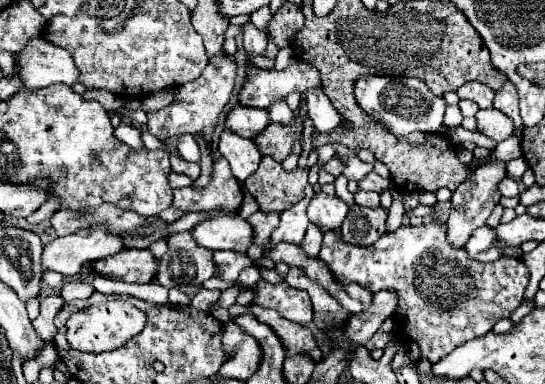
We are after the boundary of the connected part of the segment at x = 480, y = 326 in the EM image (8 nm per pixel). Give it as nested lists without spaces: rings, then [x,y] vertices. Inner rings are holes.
[[[429,221],[419,227],[401,225],[397,231],[385,233],[379,241],[375,241],[369,247],[351,245],[343,241],[343,237],[337,231],[325,231],[319,261],[323,261],[325,265],[329,263],[327,265],[329,271],[341,285],[359,283],[371,293],[383,289],[393,291],[397,295],[395,319],[399,321],[400,334],[404,337],[400,340],[403,343],[404,341],[417,343],[421,359],[429,359],[431,363],[437,363],[455,347],[489,333],[499,319],[509,317],[523,303],[523,293],[529,283],[529,269],[521,259],[503,257],[493,263],[479,263],[473,257],[469,257],[469,253],[463,247],[453,247],[447,241],[447,227],[445,223],[439,221]]]

